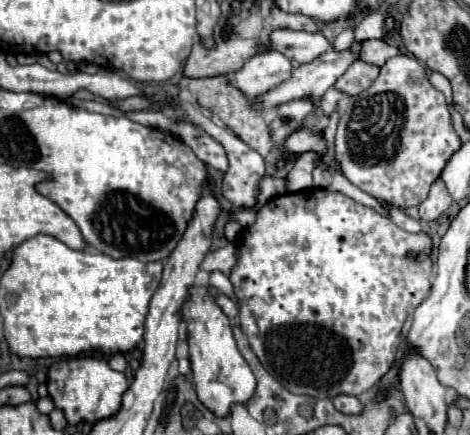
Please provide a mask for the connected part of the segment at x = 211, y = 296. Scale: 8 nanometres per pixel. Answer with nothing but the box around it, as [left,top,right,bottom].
[181,286,255,416]

